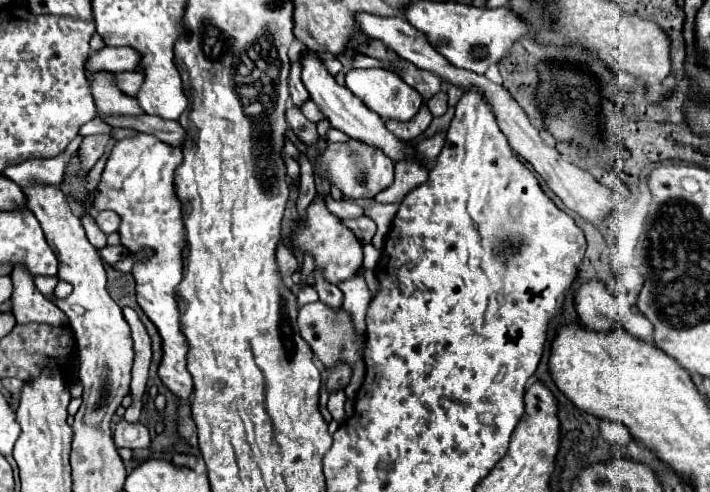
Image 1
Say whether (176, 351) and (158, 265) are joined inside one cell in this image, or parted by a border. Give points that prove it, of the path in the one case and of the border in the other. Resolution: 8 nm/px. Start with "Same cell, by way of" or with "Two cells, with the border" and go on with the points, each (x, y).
Same cell, by way of (164, 305)

